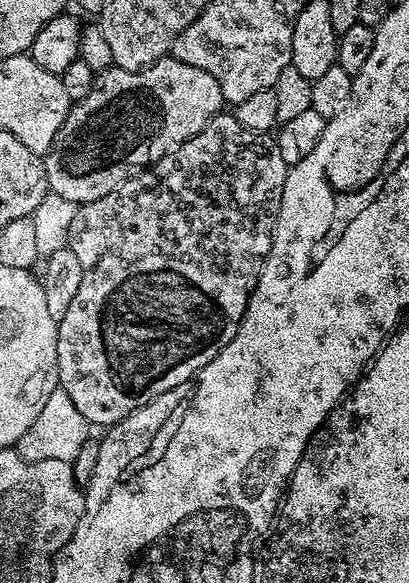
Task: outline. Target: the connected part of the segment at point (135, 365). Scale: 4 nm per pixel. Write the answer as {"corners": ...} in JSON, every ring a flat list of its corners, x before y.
{"corners":[[219,113,206,128,196,133,196,137,184,141,184,145,147,167,134,179,124,181,112,193,96,201,79,206,76,218,72,220,72,229,68,229,68,246,72,253,76,253,80,269,84,269,84,277,80,279,80,290,76,292,68,313,58,320,56,357,60,390,72,397,76,409,84,413,87,424,99,423,102,429,113,427,136,409,168,393,168,389,176,389,176,385,188,381,200,369,204,369,204,365,208,365,208,361,212,361,212,357,216,357,216,353,220,353,220,349,224,349,232,337,236,337,250,294,258,284,262,265,270,252,287,170,273,134,252,133,252,129,244,129,244,125,236,121,233,113]]}

